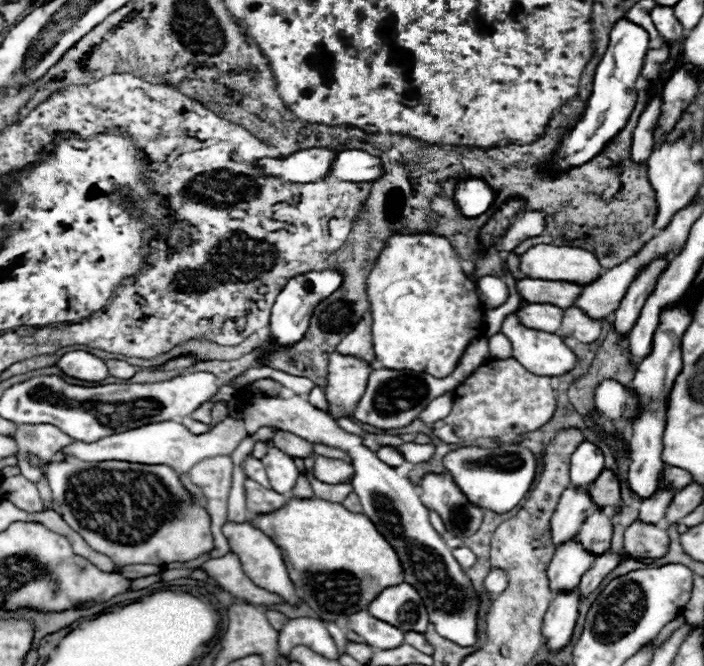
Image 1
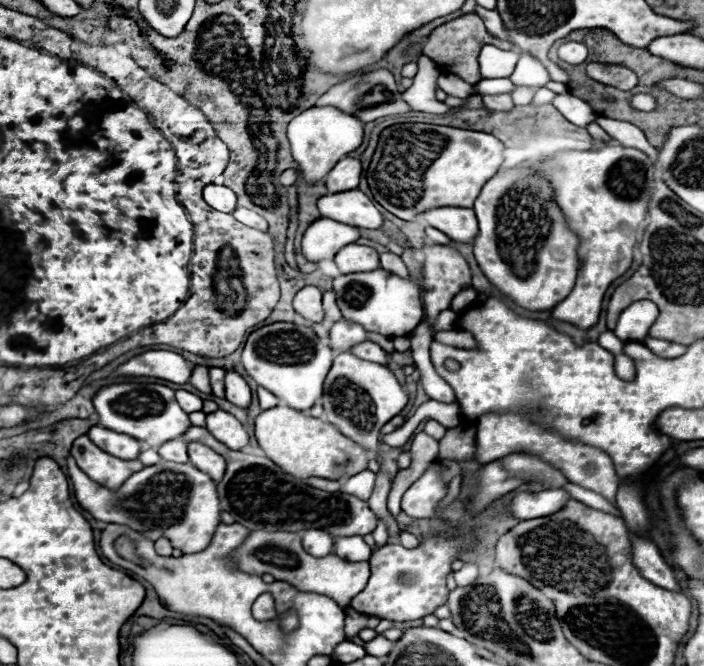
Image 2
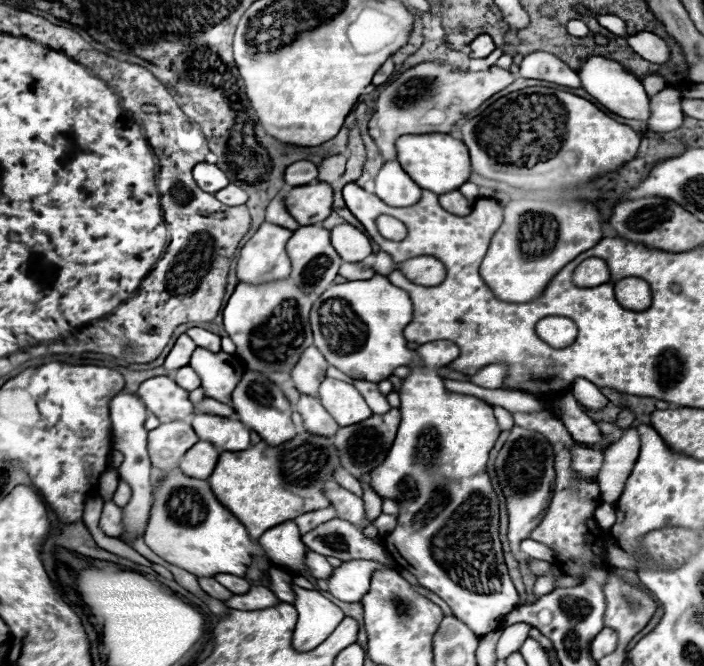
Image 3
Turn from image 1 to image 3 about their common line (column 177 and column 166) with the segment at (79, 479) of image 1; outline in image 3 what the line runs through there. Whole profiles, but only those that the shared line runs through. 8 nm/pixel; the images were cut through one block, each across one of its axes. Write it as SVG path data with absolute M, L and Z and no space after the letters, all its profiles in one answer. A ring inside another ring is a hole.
M180 470L164 474L164 478L154 488L154 514L150 516L148 530L144 536L144 542L148 548L158 554L162 560L194 574L194 576L216 576L216 574L234 574L234 576L246 576L246 570L250 566L250 560L254 554L262 554L262 546L256 544L246 528L238 522L238 518L222 506L214 492L210 490L210 484L206 480L196 480L186 476Z

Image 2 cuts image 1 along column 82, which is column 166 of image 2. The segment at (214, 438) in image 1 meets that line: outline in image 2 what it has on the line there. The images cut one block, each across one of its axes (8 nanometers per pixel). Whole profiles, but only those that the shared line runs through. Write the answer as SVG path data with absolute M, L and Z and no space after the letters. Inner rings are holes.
M170 440L170 442L162 444L162 446L158 448L158 454L160 454L164 460L170 460L170 462L188 462L186 442L182 442L182 440Z

